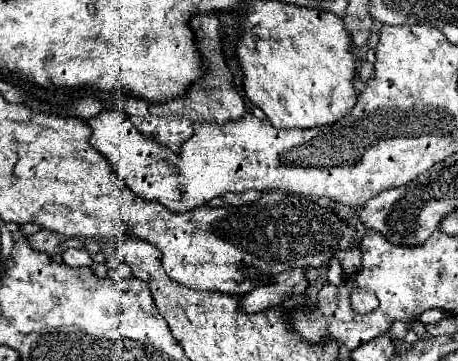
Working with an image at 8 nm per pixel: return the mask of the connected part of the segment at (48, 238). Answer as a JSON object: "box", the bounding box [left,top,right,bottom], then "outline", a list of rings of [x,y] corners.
{"box":[27,230,63,256],"outline":[[[39,230],[37,234],[29,236],[27,240],[29,240],[29,246],[33,250],[37,250],[37,252],[45,252],[49,256],[63,252],[61,250],[61,240],[53,232],[49,232],[49,230]]]}

